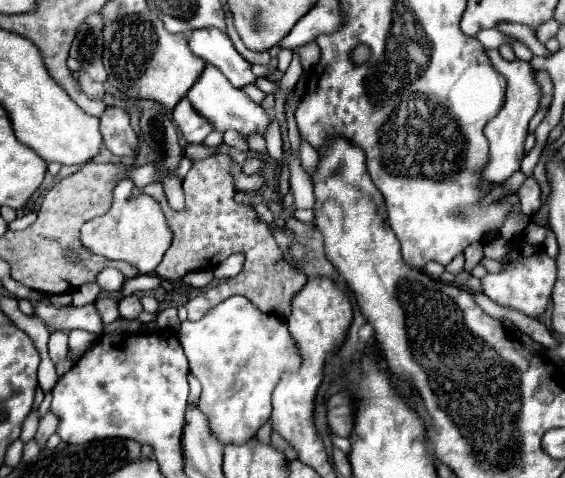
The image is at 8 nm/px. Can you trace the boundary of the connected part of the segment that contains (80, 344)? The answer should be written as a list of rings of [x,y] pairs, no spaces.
[[[74,329],[69,333],[69,353],[82,356],[90,346],[94,346],[96,340],[98,340],[98,336],[85,330]]]

